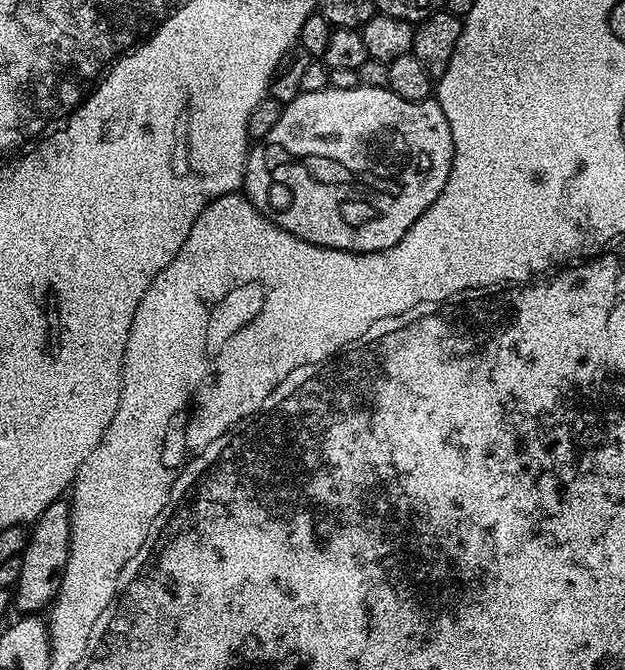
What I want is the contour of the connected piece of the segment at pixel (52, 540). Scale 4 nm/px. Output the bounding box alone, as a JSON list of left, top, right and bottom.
[14,498,70,614]

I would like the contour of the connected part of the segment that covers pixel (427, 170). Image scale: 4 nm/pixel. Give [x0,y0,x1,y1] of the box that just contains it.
[243,87,454,252]

